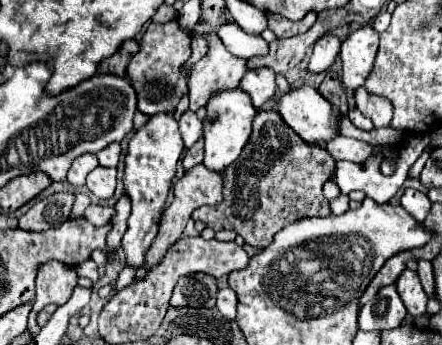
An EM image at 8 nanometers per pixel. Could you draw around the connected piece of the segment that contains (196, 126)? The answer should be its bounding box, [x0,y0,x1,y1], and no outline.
[180,112,202,148]

